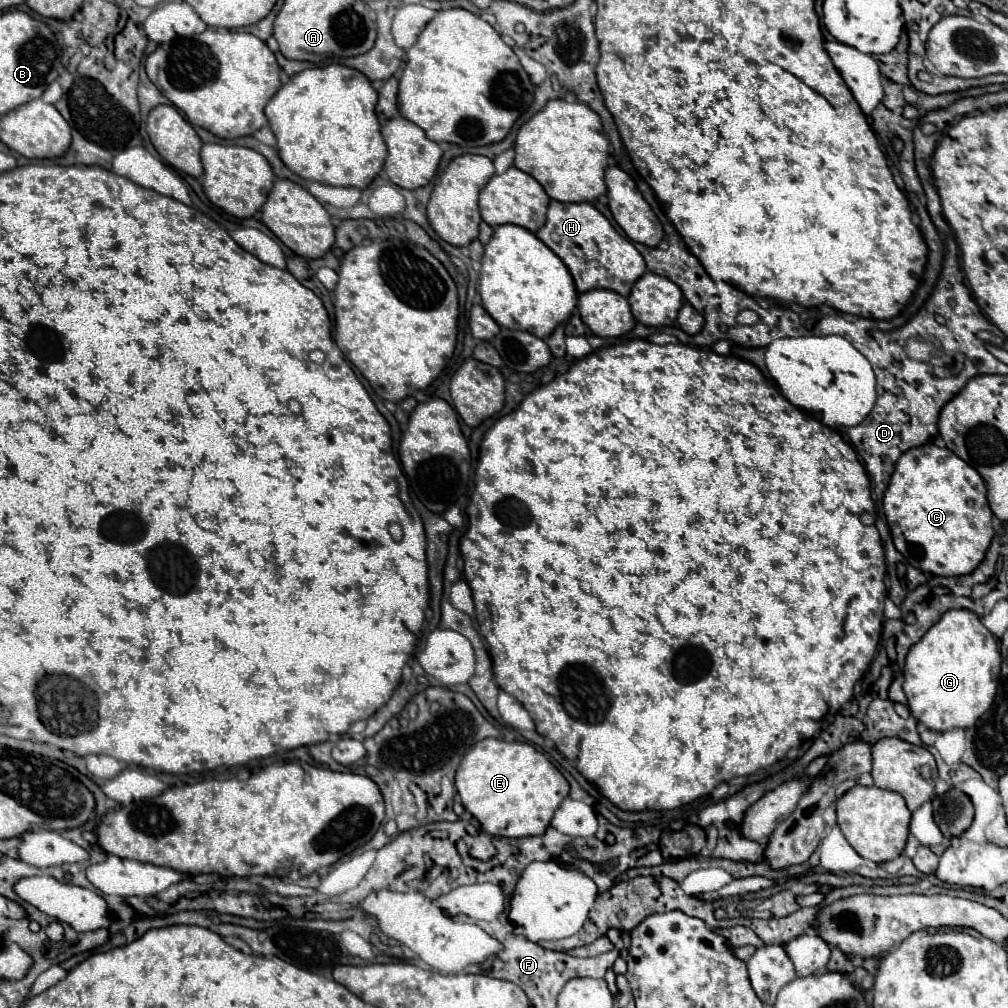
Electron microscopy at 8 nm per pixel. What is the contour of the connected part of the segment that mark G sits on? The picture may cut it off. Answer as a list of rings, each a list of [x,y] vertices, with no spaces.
[[[952,609],[944,613],[944,617],[916,643],[912,645],[906,657],[904,667],[904,693],[908,697],[908,707],[918,723],[926,725],[930,731],[950,731],[950,729],[968,729],[972,727],[980,715],[990,709],[998,687],[1000,675],[1000,651],[996,637],[980,623],[976,613],[968,613],[966,609]]]

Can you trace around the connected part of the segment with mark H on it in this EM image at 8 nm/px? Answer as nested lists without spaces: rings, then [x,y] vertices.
[[[550,201],[544,227],[536,233],[538,239],[550,247],[568,267],[574,277],[578,293],[590,289],[608,289],[624,297],[630,295],[632,285],[646,273],[646,263],[636,247],[622,237],[610,221],[590,203],[558,203]]]

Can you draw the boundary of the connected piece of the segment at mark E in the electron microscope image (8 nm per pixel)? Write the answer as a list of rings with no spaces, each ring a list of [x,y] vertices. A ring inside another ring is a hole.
[[[488,737],[478,741],[462,759],[456,771],[456,791],[462,799],[462,805],[472,817],[480,821],[484,833],[494,837],[528,837],[544,835],[550,819],[564,797],[568,797],[570,785],[564,775],[530,743],[508,743],[503,739]]]

